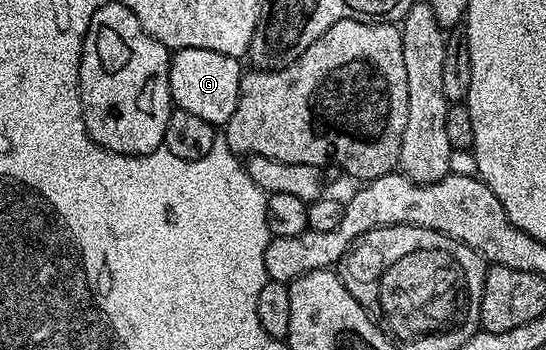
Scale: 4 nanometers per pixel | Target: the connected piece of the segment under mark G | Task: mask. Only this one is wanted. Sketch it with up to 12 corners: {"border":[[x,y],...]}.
{"border":[[179,48],[170,99],[225,126],[236,110],[239,57]]}

